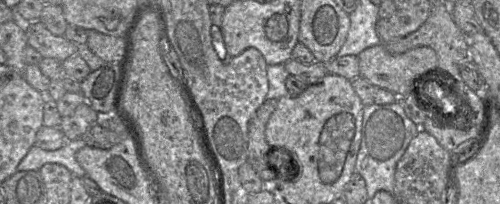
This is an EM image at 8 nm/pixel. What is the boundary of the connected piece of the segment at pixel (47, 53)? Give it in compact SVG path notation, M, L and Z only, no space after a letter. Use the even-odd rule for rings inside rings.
M39 20L24 23L27 45L34 48L42 57L63 62L76 55L77 45L67 40L64 35L52 34Z

